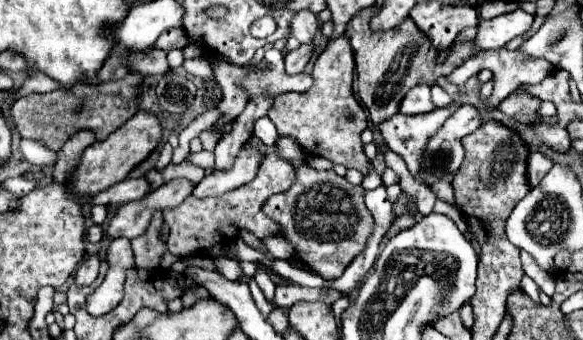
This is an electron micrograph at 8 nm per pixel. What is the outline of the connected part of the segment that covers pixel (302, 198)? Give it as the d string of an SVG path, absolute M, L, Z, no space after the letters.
M309 164L295 168L295 184L271 196L263 212L279 224L277 236L291 242L295 254L291 260L301 262L323 280L335 280L361 254L373 234L375 220L363 202L363 188L347 182L335 170L315 170Z

